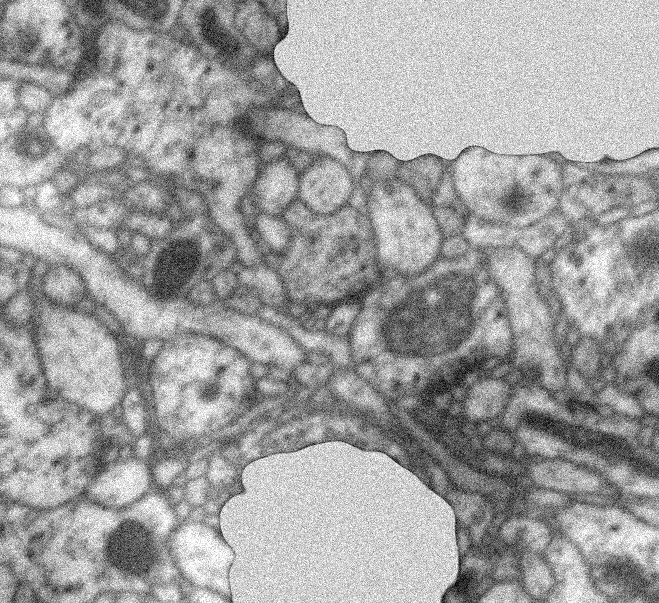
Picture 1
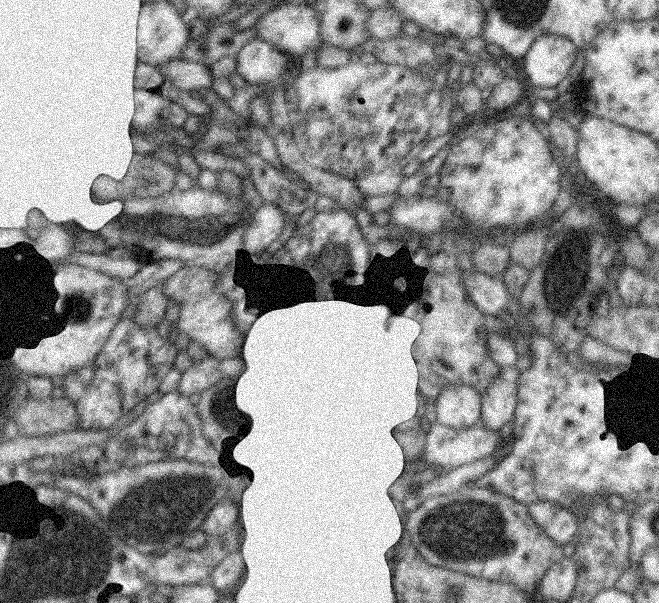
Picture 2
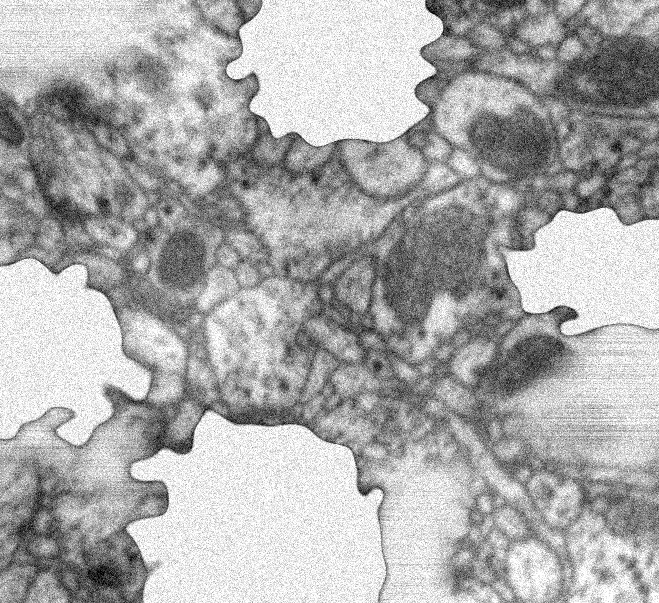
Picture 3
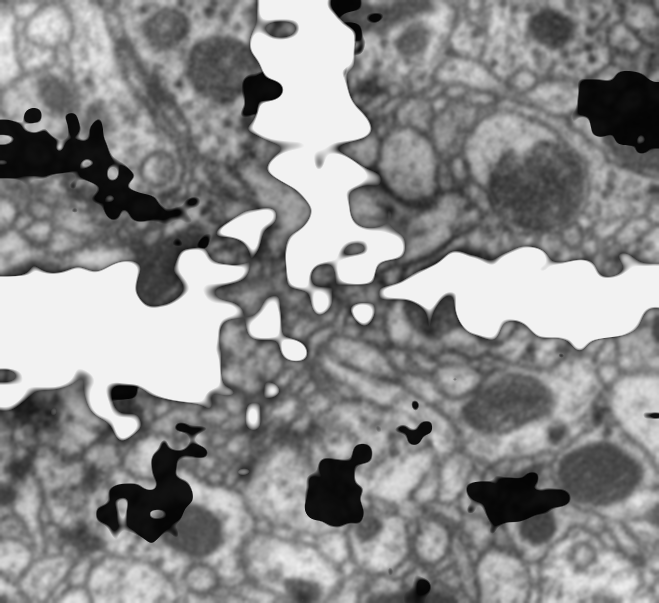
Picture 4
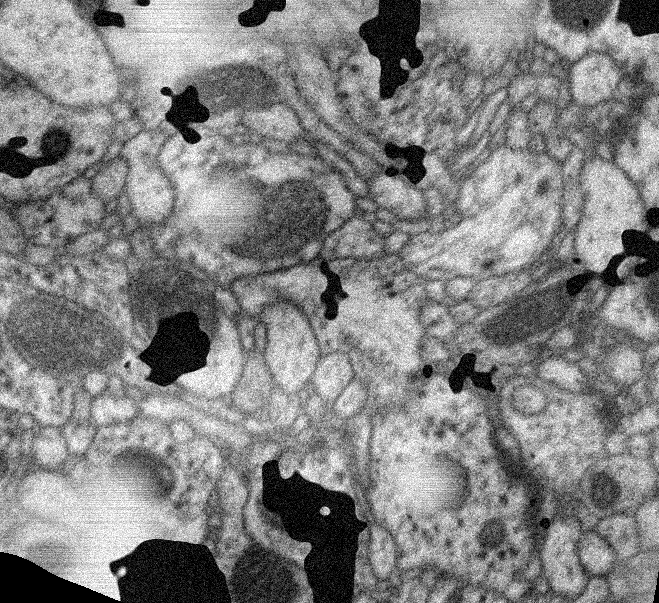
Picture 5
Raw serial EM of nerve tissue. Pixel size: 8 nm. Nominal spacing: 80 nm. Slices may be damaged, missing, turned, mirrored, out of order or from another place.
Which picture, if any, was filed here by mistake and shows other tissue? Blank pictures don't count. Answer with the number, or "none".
none

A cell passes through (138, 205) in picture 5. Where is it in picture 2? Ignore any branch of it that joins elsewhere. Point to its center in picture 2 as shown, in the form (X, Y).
(204, 316)

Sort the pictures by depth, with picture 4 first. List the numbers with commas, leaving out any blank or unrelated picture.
4, 5, 3, 2, 1

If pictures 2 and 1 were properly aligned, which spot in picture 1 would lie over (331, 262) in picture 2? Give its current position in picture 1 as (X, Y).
(400, 336)

